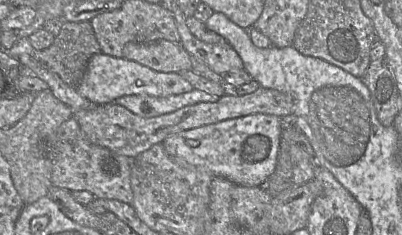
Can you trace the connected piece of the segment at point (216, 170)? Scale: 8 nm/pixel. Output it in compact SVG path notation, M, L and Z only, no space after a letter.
M252 114L169 135L162 142L167 153L187 163L248 187L262 185L274 172L281 142L281 118Z

